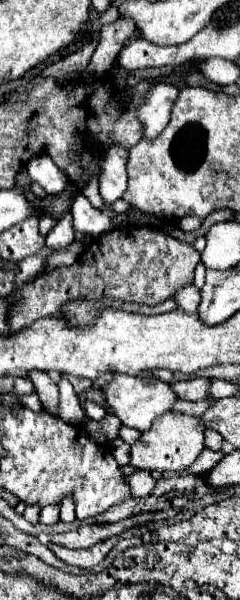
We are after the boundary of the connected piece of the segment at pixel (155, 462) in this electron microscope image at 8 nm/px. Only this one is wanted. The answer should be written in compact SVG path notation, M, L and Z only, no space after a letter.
M163 413L151 429L141 433L141 437L131 445L131 457L129 465L141 471L183 471L189 467L197 455L205 449L203 445L203 433L205 427L199 423L197 417L181 415L181 413Z

